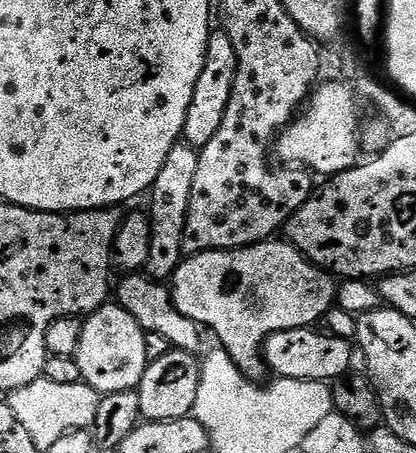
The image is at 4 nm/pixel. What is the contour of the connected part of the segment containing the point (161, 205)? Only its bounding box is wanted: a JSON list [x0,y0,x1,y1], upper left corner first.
[144,142,199,281]

